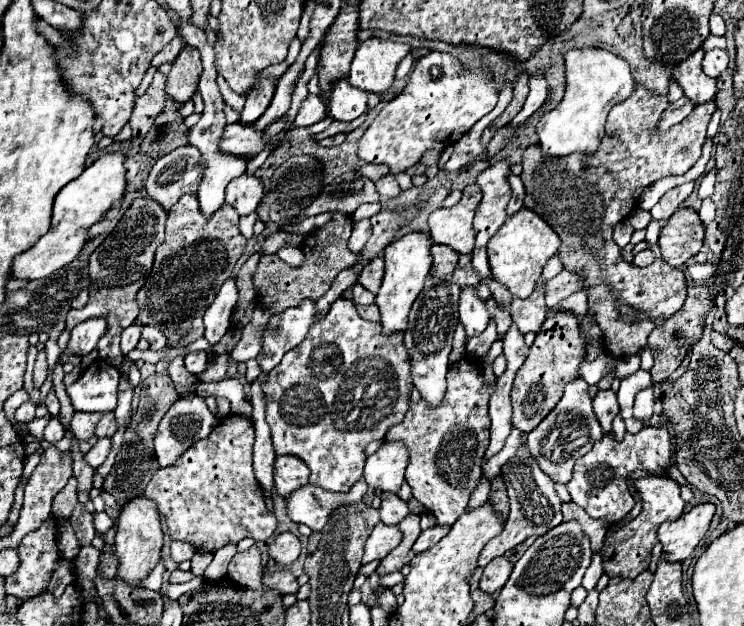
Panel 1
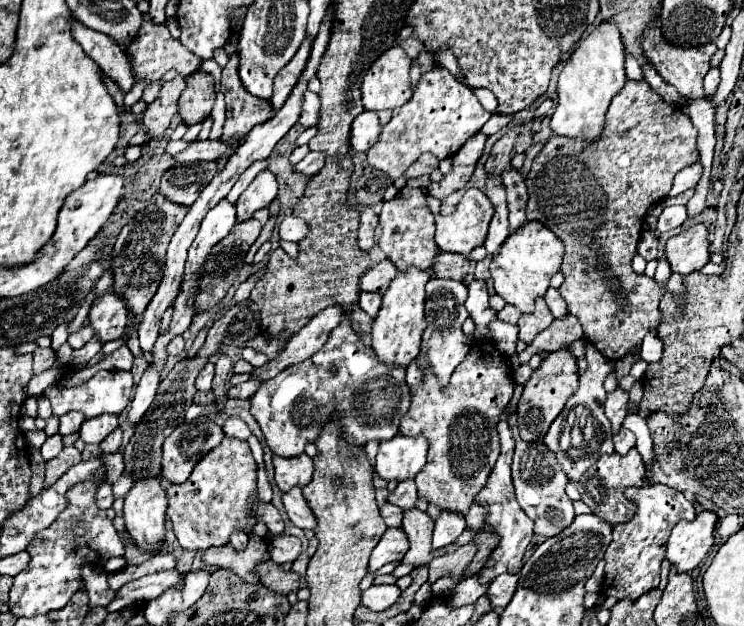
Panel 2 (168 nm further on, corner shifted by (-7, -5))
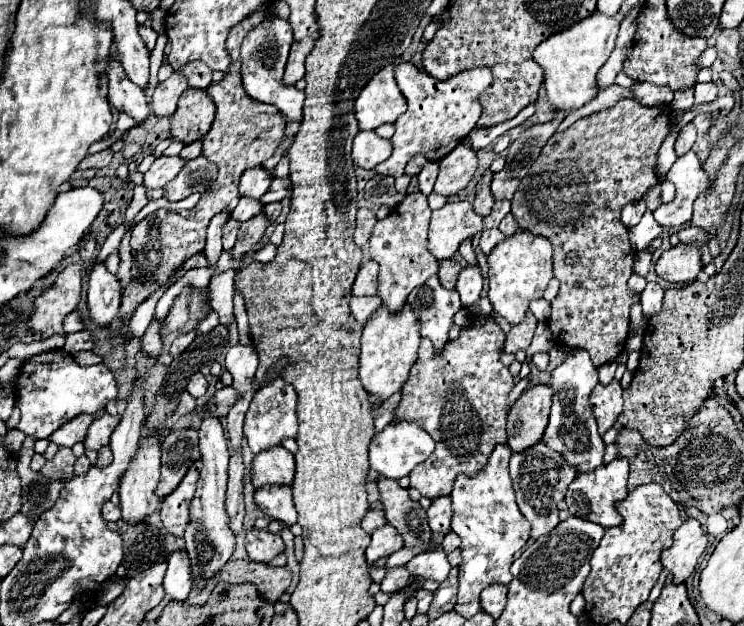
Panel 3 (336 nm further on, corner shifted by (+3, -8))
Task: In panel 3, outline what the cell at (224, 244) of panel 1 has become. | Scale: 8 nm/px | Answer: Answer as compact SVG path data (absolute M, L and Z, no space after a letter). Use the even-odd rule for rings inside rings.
M263 212L257 214L257 216L253 216L253 218L247 220L247 222L241 222L237 242L235 242L235 246L231 248L231 256L233 256L233 260L243 258L243 254L249 252L249 250L263 238L267 226L269 226L269 220L265 218Z

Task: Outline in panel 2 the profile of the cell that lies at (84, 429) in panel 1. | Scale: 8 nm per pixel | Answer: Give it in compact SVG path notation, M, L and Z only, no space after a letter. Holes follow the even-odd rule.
M99 415L99 417L93 417L93 419L87 419L83 425L81 425L81 431L79 431L79 437L85 441L85 443L93 443L93 445L99 445L109 433L113 433L115 429L119 427L117 423L117 417L107 417L107 415Z

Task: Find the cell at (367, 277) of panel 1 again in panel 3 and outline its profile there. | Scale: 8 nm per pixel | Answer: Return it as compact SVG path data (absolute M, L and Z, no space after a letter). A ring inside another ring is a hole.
M369 260L365 262L355 278L353 284L353 294L355 296L373 296L377 292L377 272L379 272L379 264Z

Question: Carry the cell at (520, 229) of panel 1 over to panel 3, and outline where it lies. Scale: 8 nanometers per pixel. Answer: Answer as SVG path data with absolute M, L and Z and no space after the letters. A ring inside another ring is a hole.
M521 230L505 240L501 240L491 254L489 262L489 300L499 316L503 316L509 324L519 324L525 320L529 310L529 302L535 298L543 298L543 292L553 278L553 262L551 262L551 244L545 236L535 236L529 230Z

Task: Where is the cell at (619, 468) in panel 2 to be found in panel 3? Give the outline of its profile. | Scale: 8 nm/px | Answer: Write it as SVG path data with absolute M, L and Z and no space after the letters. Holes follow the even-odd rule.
M615 458L611 464L603 464L601 468L595 468L593 472L577 474L577 478L569 484L565 502L569 506L569 512L575 514L577 518L601 524L603 528L609 526L619 526L623 518L615 510L615 502L623 500L629 490L627 490L627 480L629 480L629 462L627 458Z

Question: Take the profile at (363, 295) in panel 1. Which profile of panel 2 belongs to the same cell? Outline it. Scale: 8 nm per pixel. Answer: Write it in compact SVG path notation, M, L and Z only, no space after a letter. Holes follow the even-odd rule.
M361 293L359 305L361 305L361 309L363 309L367 315L375 317L375 315L379 313L379 307L381 307L381 295L379 295L379 293Z

